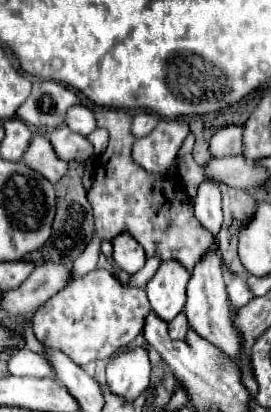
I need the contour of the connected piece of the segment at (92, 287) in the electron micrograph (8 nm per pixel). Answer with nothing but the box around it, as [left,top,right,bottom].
[31,269,151,364]

